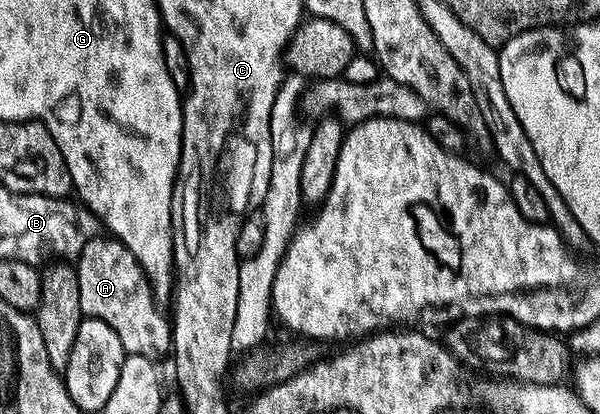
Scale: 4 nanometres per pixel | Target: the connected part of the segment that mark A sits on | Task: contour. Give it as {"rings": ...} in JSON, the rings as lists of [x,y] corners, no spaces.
{"rings":[[[100,236],[89,240],[80,252],[75,266],[77,284],[81,288],[81,308],[84,315],[97,320],[105,320],[113,332],[117,332],[117,340],[121,340],[127,354],[145,356],[152,360],[160,360],[172,353],[171,324],[168,315],[162,314],[151,291],[149,280],[141,268],[141,264],[125,248],[123,242],[110,236]]]}

